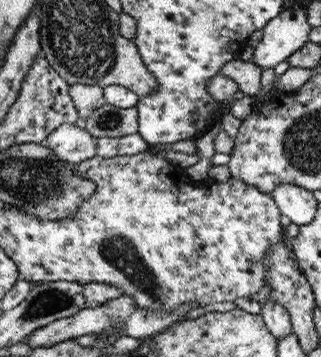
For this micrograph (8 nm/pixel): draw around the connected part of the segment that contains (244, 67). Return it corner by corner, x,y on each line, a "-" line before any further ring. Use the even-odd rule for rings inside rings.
236,58
222,66
220,76
228,76
238,83
238,88
244,95
255,96
262,86
261,77
263,69
259,68
254,61
243,61

